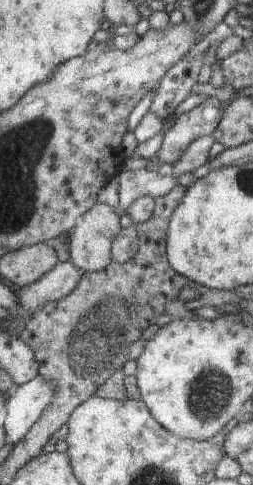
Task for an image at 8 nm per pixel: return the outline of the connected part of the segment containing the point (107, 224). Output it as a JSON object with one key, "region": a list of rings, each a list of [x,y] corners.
{"region":[[[103,202],[82,217],[73,232],[70,254],[73,262],[85,273],[106,270],[114,261],[114,241],[124,230],[121,217],[117,209]]]}

